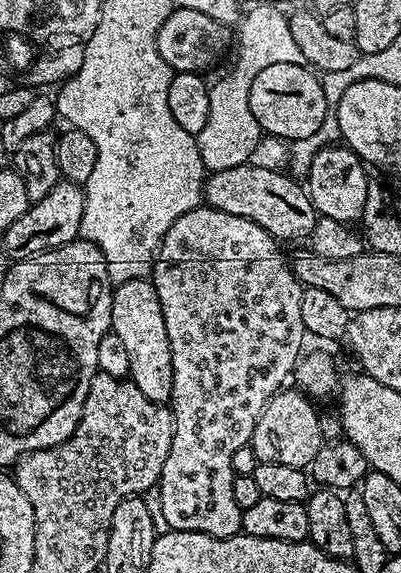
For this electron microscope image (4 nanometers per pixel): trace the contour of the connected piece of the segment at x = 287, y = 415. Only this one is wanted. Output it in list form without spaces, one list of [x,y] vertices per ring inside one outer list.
[[[287,390],[276,391],[275,396],[267,400],[251,434],[249,446],[260,463],[277,461],[277,465],[293,465],[307,469],[310,468],[313,457],[317,457],[317,449],[321,449],[324,444],[319,424],[320,412],[315,411],[316,404],[304,395],[302,390]]]

